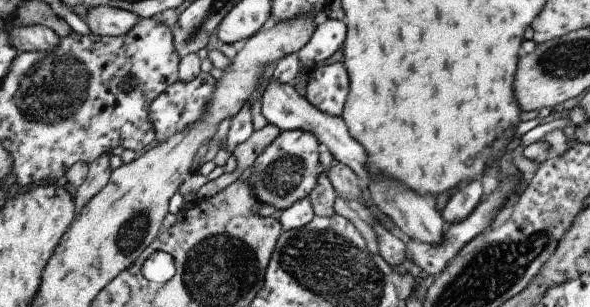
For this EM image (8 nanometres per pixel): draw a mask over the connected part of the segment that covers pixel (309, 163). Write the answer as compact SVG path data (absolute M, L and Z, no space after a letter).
M280 131L280 134L263 150L251 166L250 177L246 182L253 188L253 195L264 205L270 205L283 211L294 201L303 199L315 185L318 175L324 170L318 161L318 153L322 150L316 137L308 131Z

